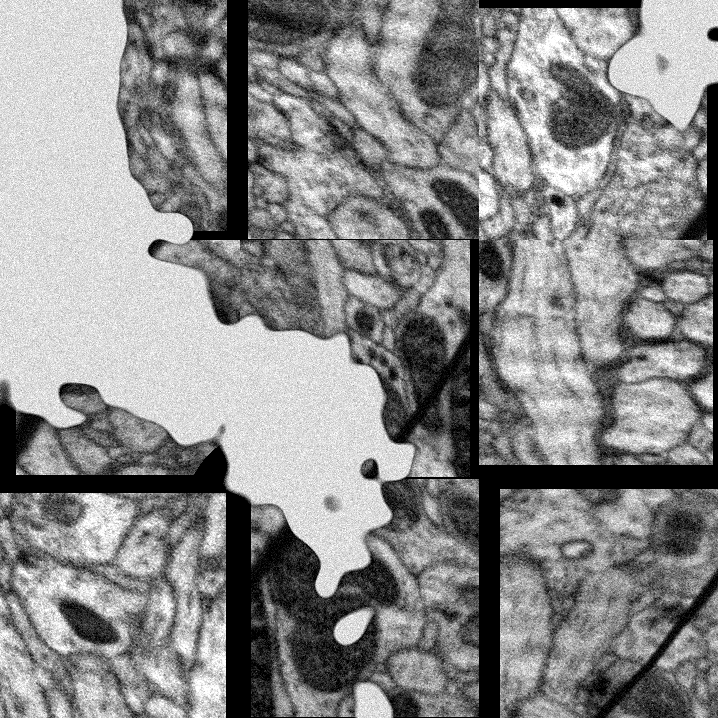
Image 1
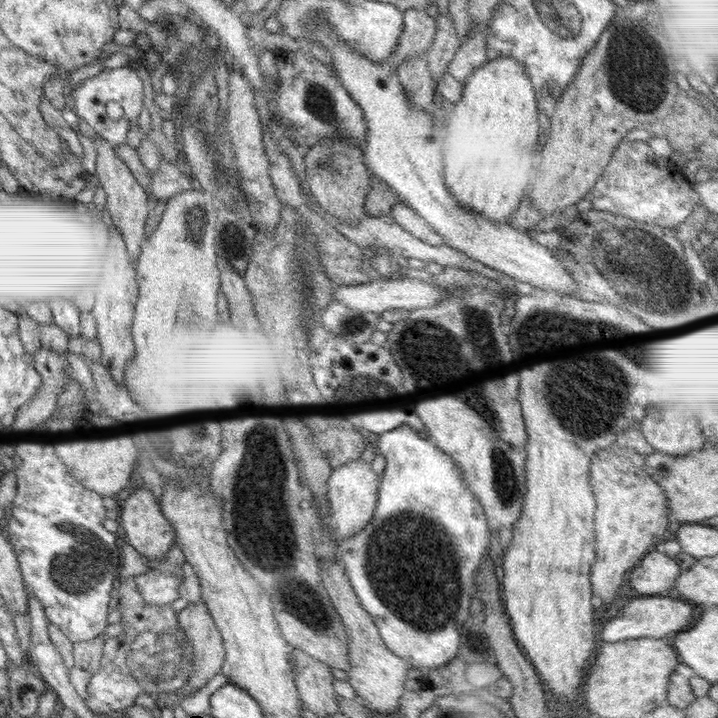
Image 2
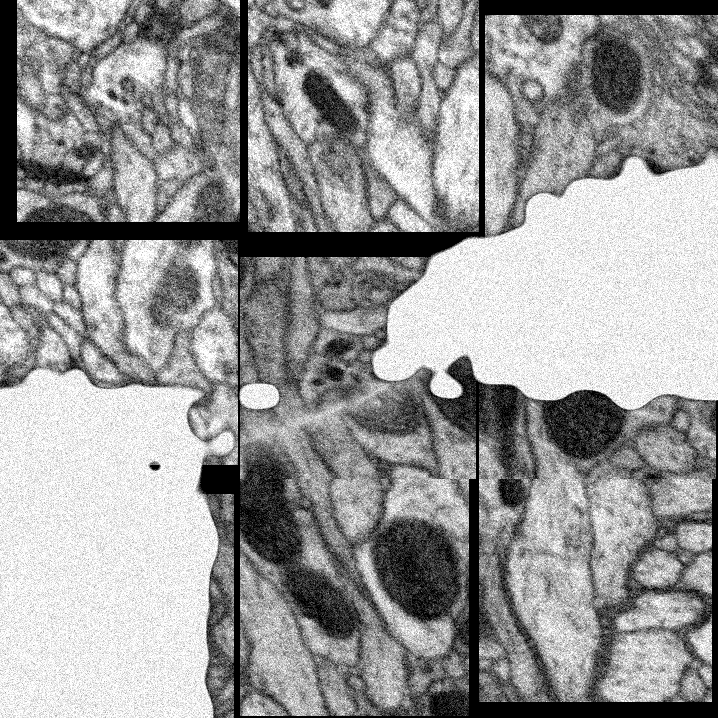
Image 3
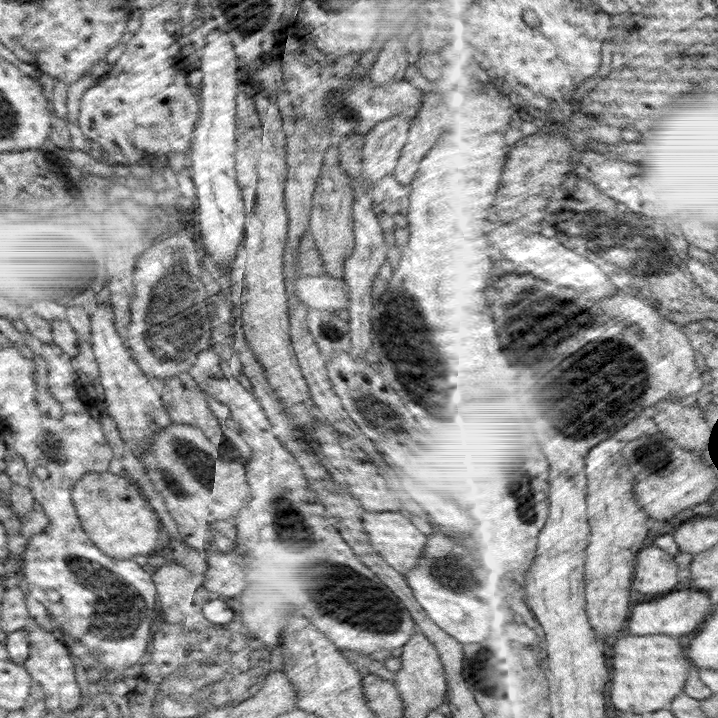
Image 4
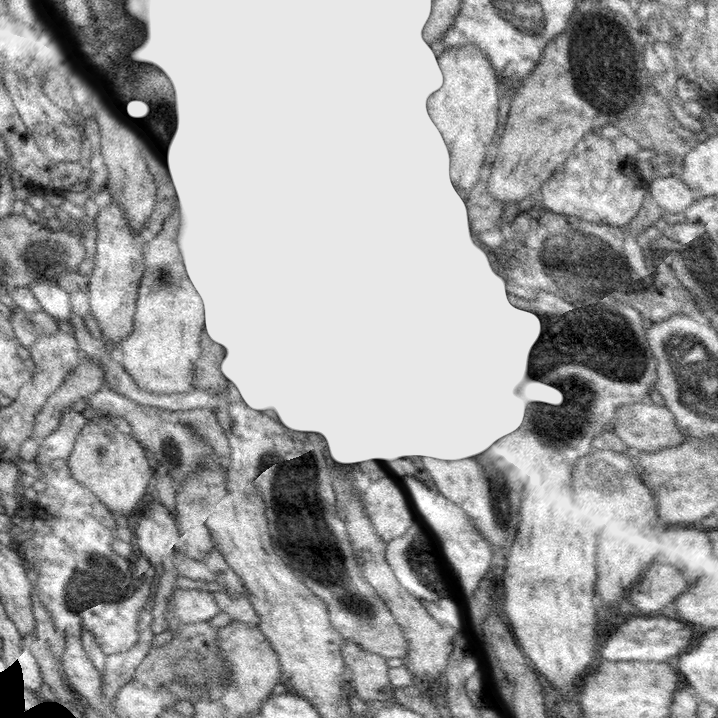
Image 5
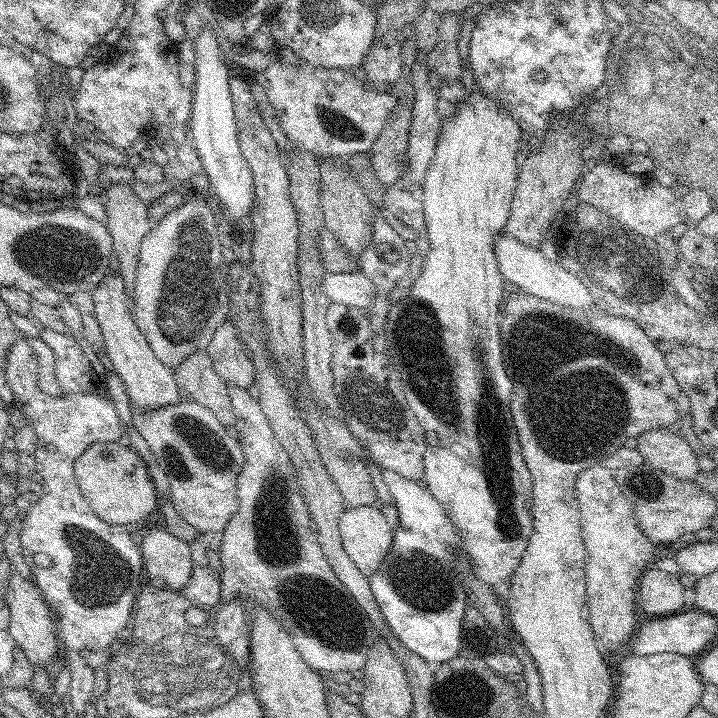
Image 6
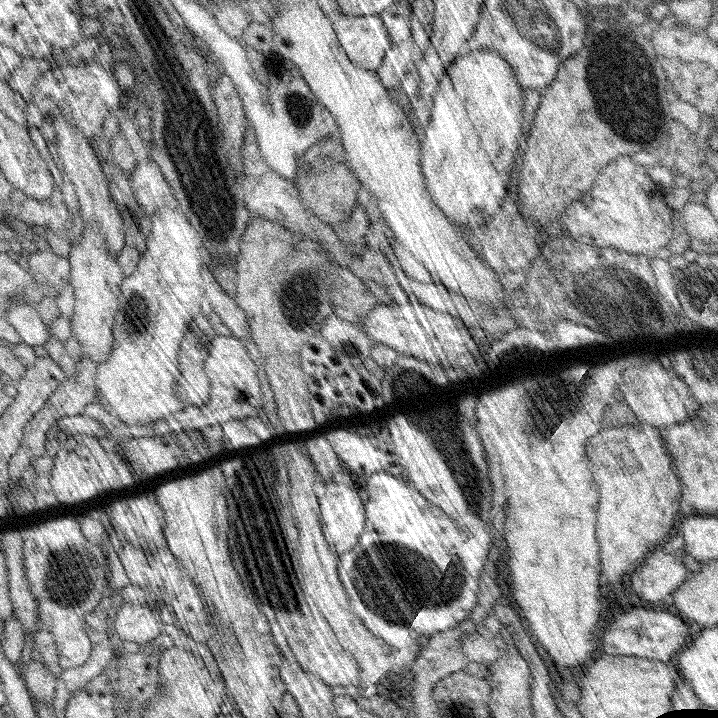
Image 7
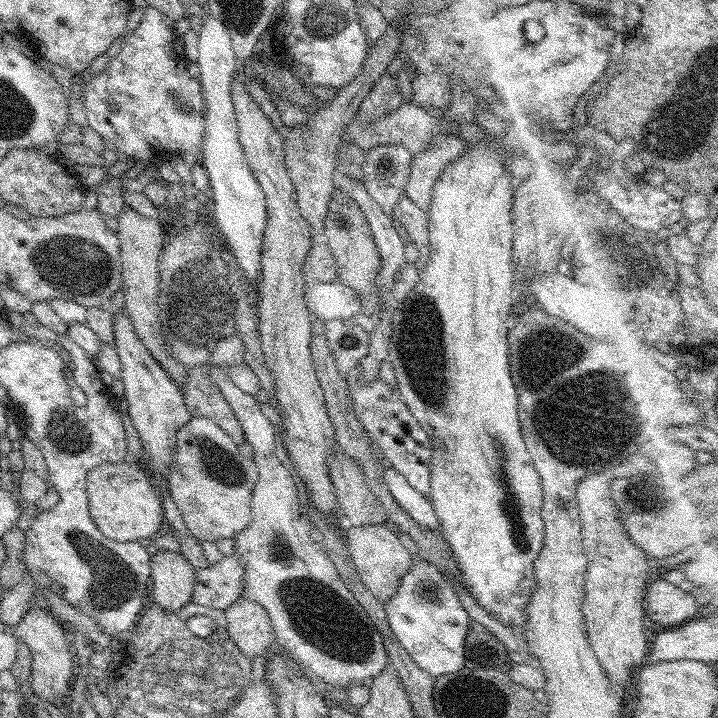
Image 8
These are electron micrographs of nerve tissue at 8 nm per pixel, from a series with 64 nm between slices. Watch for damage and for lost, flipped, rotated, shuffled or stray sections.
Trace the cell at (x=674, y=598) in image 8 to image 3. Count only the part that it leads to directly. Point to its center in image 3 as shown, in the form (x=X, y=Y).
(x=659, y=569)

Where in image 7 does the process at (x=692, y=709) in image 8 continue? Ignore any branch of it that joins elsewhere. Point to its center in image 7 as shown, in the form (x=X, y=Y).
(x=630, y=698)

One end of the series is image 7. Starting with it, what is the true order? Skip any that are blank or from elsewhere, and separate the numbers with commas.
7, 5, 2, 3, 1, 6, 4, 8

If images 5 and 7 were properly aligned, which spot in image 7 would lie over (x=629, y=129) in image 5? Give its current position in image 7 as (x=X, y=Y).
(x=656, y=158)

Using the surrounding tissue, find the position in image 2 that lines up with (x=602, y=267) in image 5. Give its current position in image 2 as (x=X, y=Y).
(x=656, y=266)

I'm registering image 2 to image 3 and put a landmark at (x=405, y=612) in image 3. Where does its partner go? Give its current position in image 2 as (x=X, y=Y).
(x=401, y=622)

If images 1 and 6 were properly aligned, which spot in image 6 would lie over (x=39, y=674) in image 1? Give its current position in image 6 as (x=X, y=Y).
(x=285, y=171)

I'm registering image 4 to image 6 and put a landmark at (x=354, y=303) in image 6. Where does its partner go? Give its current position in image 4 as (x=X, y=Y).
(x=335, y=306)

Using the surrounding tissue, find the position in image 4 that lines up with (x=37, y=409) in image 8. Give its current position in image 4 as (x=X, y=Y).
(x=19, y=420)

